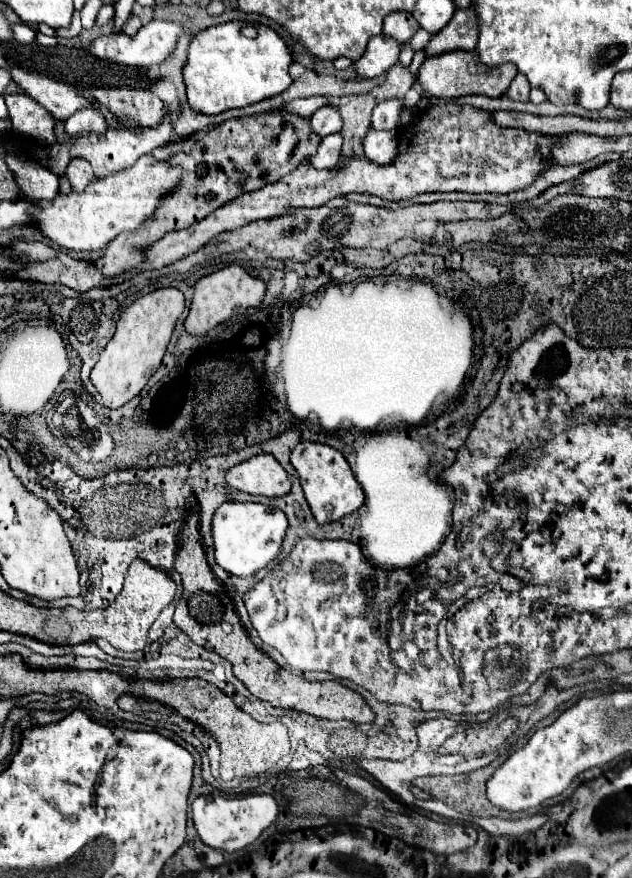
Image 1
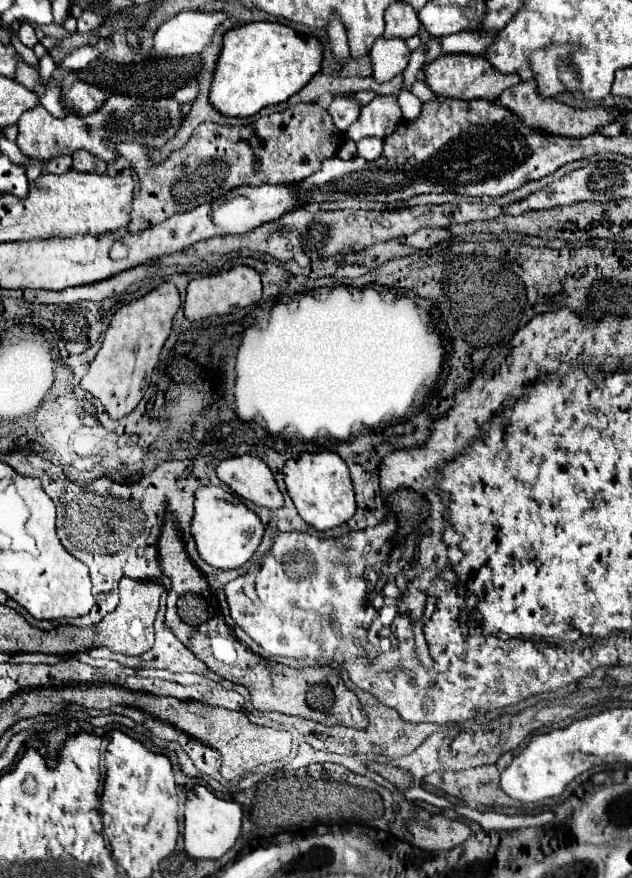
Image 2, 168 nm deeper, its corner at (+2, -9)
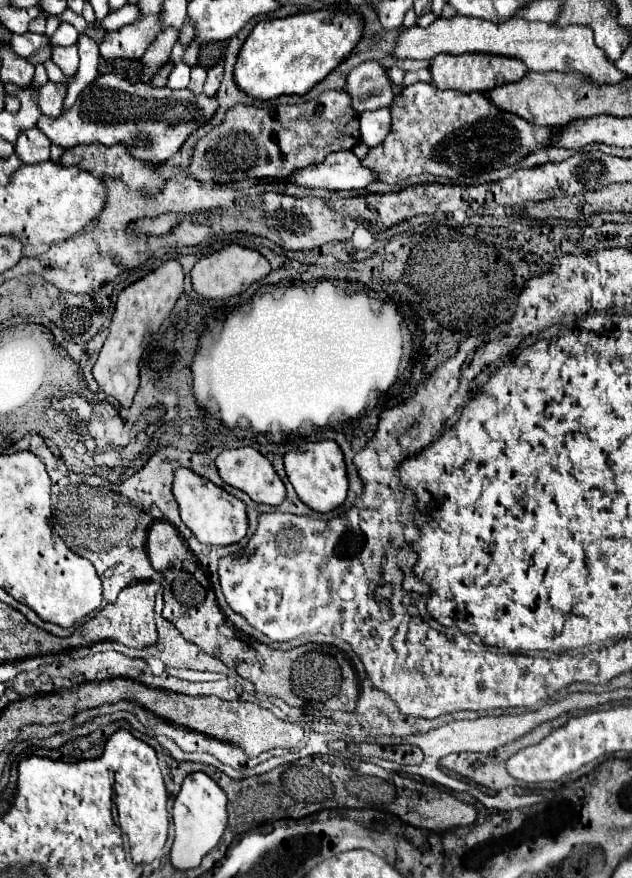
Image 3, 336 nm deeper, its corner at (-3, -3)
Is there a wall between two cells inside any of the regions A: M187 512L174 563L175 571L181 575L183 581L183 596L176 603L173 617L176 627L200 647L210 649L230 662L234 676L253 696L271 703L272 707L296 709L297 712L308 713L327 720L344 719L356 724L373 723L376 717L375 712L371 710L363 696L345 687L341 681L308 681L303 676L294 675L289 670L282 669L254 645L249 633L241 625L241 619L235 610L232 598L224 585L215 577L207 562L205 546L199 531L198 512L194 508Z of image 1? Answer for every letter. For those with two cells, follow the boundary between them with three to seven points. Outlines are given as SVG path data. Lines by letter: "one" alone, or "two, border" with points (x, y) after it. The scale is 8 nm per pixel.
A: one

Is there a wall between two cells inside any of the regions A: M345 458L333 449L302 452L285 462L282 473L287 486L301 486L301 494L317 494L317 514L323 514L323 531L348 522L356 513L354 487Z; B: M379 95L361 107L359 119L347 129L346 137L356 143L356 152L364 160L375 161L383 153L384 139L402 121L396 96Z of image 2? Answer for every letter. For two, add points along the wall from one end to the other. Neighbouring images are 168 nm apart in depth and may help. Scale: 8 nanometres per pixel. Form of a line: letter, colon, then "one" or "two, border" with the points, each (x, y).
A: one
B: two, border (383, 139), (375, 135), (367, 135), (355, 142)

